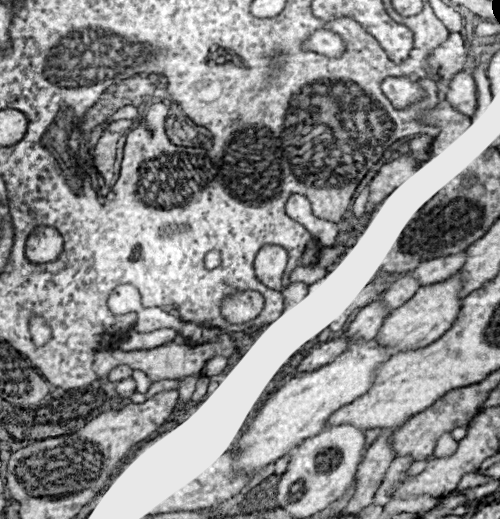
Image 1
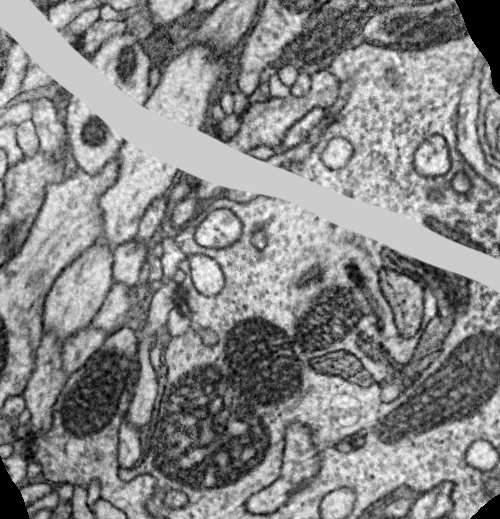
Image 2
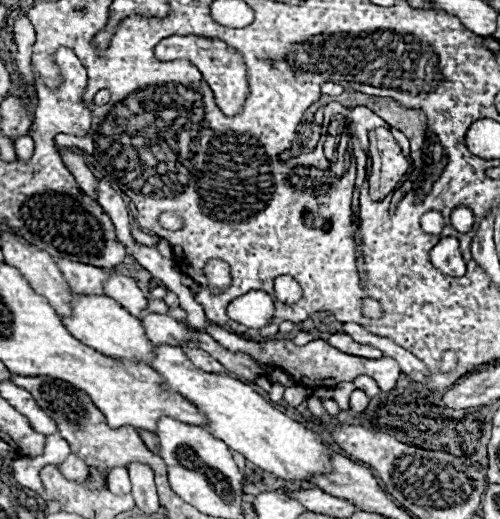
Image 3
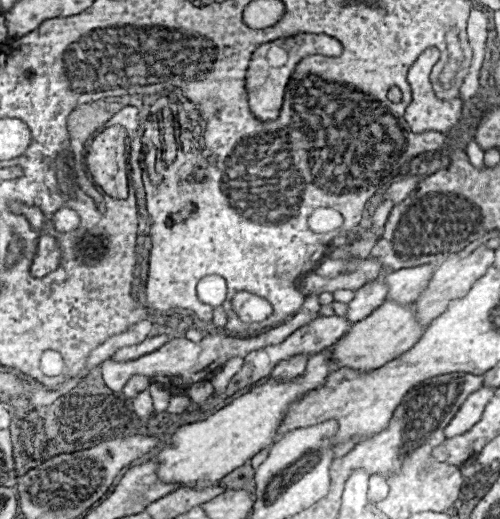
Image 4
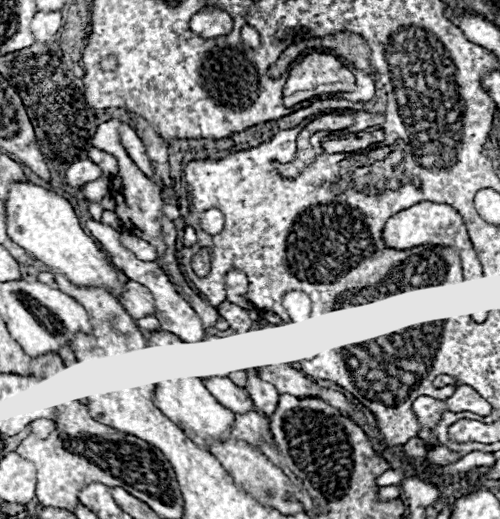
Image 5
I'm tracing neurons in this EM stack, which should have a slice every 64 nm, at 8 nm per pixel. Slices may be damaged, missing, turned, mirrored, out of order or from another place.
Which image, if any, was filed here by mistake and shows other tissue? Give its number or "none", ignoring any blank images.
none

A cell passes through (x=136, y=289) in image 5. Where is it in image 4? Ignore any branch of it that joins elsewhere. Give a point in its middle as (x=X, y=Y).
(x=288, y=370)

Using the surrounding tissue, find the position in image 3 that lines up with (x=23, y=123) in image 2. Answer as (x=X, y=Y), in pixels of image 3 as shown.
(x=122, y=493)

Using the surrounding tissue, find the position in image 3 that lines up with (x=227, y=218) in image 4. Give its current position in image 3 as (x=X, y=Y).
(x=272, y=218)

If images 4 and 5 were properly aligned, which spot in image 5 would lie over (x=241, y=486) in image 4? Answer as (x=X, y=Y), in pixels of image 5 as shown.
(x=20, y=268)

